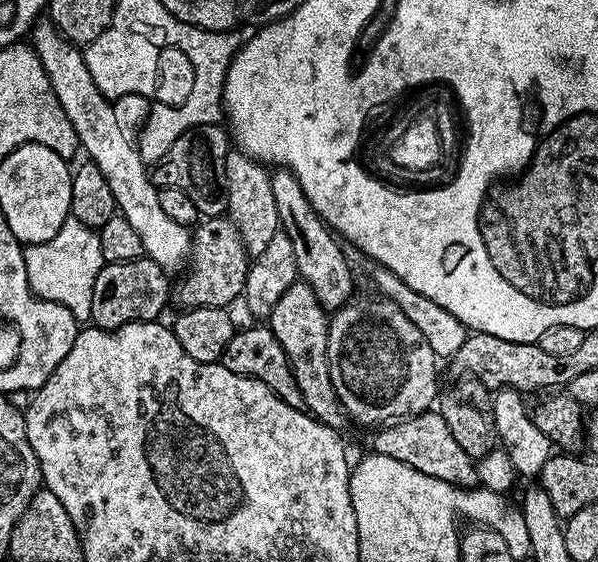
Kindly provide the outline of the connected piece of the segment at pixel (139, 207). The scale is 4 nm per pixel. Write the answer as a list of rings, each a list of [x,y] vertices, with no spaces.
[[[48,17],[41,18],[33,26],[30,32],[30,46],[40,59],[40,69],[46,73],[46,77],[50,77],[50,85],[54,89],[54,97],[58,97],[58,105],[62,105],[66,117],[70,117],[70,125],[74,125],[74,133],[78,133],[83,154],[88,154],[85,156],[94,165],[98,165],[98,169],[102,169],[102,177],[106,177],[110,185],[110,193],[114,193],[117,212],[124,215],[126,221],[130,221],[130,226],[138,233],[138,237],[142,237],[144,255],[154,260],[162,270],[175,272],[175,267],[180,262],[181,266],[190,255],[192,236],[189,228],[178,225],[178,221],[172,220],[163,211],[158,201],[158,189],[152,183],[149,164],[142,161],[139,146],[133,140],[131,143],[127,133],[120,128],[120,119],[116,116],[115,109],[108,104],[109,96],[100,91],[98,85],[94,85],[94,77],[90,77],[90,69],[86,69],[83,50],[68,40]]]

